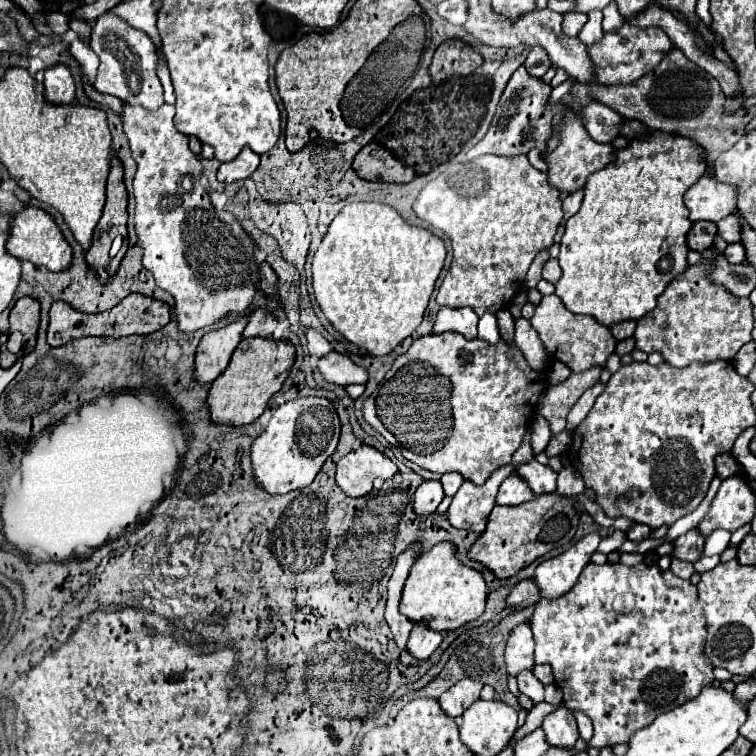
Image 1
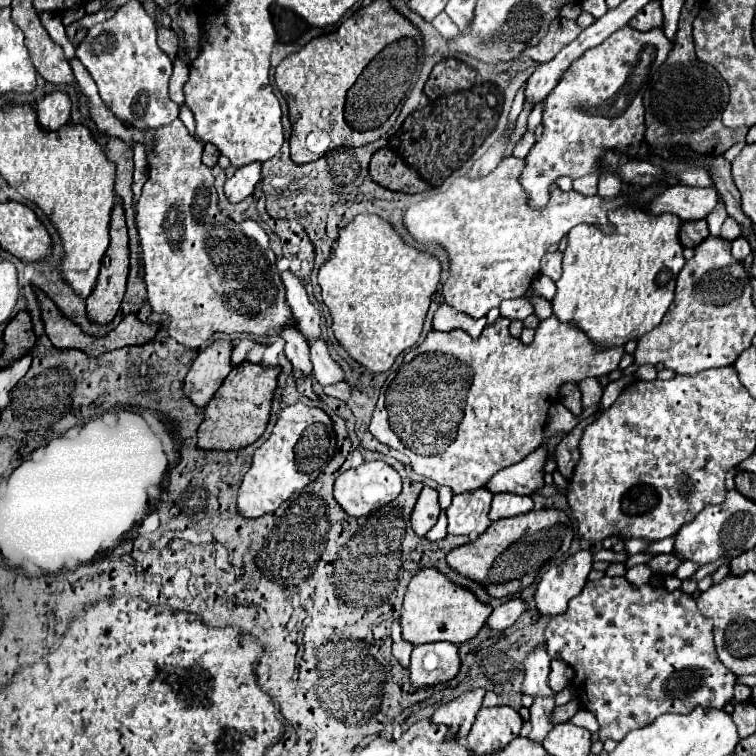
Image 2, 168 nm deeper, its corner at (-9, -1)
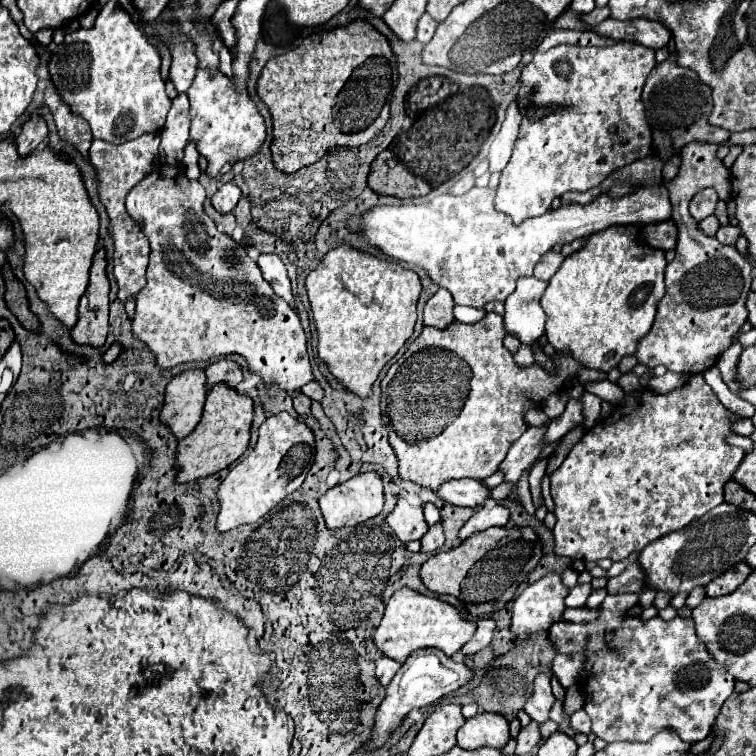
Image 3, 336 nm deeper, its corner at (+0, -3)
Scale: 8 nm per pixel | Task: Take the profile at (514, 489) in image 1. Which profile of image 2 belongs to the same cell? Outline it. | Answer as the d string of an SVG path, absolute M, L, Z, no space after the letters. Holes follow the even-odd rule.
M495 494L493 504L491 504L491 516L493 520L499 518L509 518L509 516L517 516L523 512L533 510L533 500L531 496L519 496L519 494Z

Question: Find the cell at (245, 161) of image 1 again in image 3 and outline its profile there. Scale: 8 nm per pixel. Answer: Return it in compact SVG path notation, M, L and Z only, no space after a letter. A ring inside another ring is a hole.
M232 182L222 184L222 186L218 188L218 192L212 196L212 206L214 206L220 214L228 214L228 212L234 210L234 206L236 206L238 200L240 200L240 196L242 196L242 192L240 192L240 188L238 188L236 184L232 184Z

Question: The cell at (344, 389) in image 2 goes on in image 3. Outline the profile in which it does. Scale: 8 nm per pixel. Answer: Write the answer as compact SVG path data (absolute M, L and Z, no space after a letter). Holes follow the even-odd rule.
M308 382L308 384L304 384L302 388L300 388L300 392L304 392L310 400L316 400L316 402L320 402L322 398L324 398L324 390L320 388L320 384L318 382Z

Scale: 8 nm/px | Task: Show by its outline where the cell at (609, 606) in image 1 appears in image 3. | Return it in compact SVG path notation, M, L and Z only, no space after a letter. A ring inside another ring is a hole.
M604 612L590 624L570 624L556 622L550 628L550 640L560 654L584 654L586 664L580 682L586 690L584 710L592 718L592 732L606 740L636 740L646 742L660 730L674 730L684 742L698 742L710 734L712 720L720 712L720 704L734 692L734 678L700 646L700 640L690 618L676 616L666 622L662 618L652 618L642 622L640 618L628 618L624 612Z

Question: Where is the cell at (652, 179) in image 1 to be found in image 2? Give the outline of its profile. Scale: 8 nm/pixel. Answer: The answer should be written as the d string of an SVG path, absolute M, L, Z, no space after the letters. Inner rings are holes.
M653 182L649 188L641 188L629 204L609 210L607 218L615 224L615 234L611 236L591 224L577 224L569 232L569 242L563 252L563 276L555 282L557 294L551 300L553 314L561 322L575 322L601 348L623 346L627 340L641 338L661 322L673 302L675 280L685 264L683 246L679 242L683 222L675 214L651 214L645 210L645 202L653 200L663 190L667 190L663 182Z

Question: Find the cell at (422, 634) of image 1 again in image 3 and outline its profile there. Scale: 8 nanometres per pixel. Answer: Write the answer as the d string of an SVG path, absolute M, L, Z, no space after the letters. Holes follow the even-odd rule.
M424 648L424 650L412 652L408 656L408 660L400 666L400 670L396 672L392 682L388 684L386 698L382 700L382 704L374 716L374 728L370 732L370 738L364 742L364 748L366 750L380 748L382 744L386 744L390 734L404 722L404 718L408 716L410 710L428 706L428 704L436 702L438 698L456 692L458 688L466 686L472 678L474 678L474 670L470 666L466 666L464 662L460 662L460 664L454 662L452 658L444 656L440 650Z

